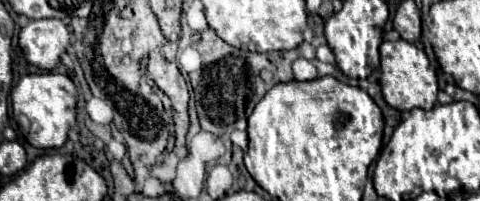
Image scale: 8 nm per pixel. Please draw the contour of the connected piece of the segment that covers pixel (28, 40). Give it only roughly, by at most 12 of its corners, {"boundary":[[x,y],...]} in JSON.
{"boundary":[[36,19],[18,41],[28,63],[50,71],[68,49],[60,19]]}

